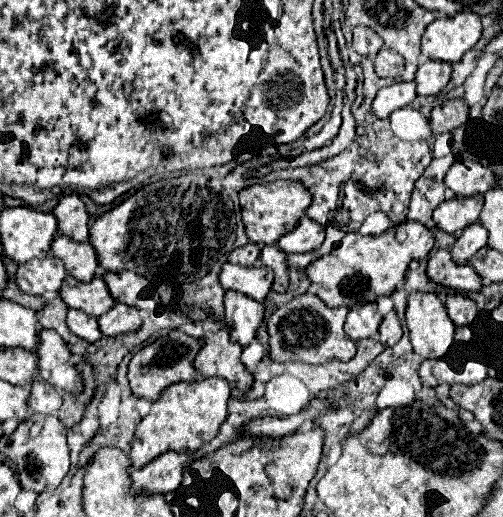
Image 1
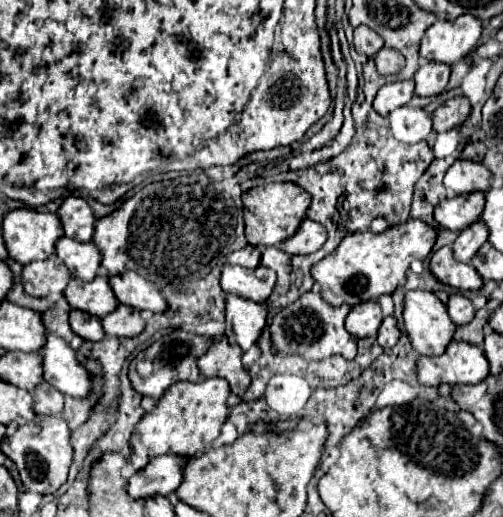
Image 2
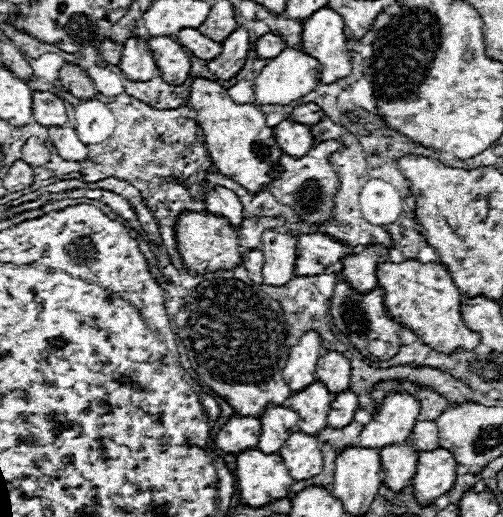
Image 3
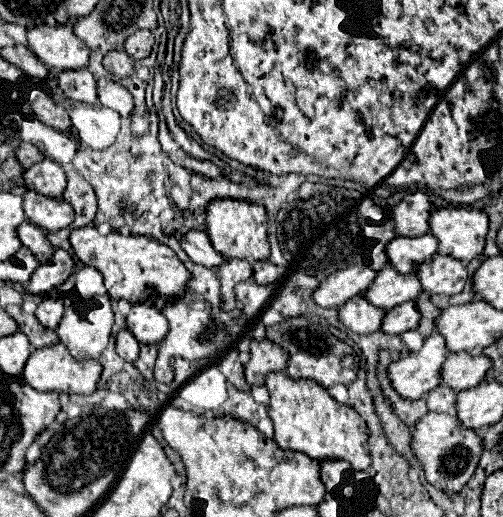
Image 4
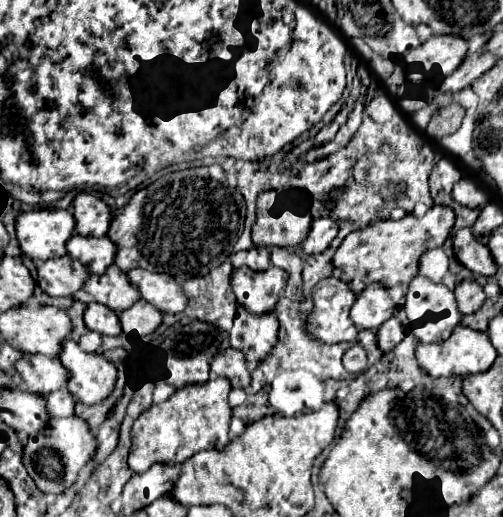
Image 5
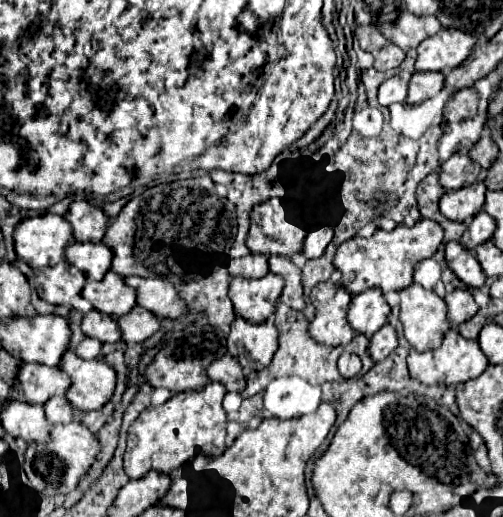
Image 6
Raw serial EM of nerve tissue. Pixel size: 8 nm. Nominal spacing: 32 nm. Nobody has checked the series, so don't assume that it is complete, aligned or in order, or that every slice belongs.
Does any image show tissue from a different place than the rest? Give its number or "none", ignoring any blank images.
none

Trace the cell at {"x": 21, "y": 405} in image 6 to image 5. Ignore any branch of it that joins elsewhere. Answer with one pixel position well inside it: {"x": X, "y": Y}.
{"x": 28, "y": 414}

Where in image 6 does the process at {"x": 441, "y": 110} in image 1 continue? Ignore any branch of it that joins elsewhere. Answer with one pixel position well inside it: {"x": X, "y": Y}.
{"x": 464, "y": 105}

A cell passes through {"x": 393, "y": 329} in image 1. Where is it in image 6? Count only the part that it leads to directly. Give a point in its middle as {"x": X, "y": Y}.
{"x": 382, "y": 344}

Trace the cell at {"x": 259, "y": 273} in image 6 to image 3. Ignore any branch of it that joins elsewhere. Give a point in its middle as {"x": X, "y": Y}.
{"x": 253, "y": 260}

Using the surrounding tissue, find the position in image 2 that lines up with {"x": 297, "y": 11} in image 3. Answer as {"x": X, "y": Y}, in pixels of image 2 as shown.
{"x": 489, "y": 341}

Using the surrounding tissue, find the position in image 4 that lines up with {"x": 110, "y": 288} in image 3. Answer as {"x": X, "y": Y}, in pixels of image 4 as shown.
{"x": 266, "y": 120}

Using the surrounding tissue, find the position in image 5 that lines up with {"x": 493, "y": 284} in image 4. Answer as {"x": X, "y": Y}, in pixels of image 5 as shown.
{"x": 8, "y": 283}

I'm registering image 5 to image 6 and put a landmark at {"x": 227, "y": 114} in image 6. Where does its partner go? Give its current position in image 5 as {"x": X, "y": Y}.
{"x": 238, "y": 103}

